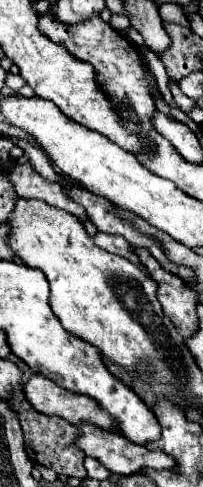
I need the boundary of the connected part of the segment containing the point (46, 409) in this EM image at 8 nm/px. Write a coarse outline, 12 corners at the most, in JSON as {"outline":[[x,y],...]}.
{"outline":[[44,375],[24,385],[30,405],[72,425],[122,433],[92,397],[68,393]]}

